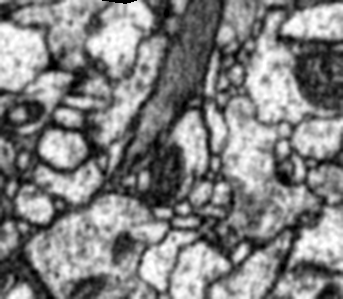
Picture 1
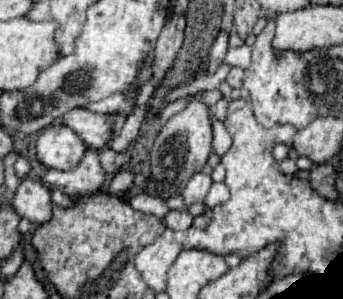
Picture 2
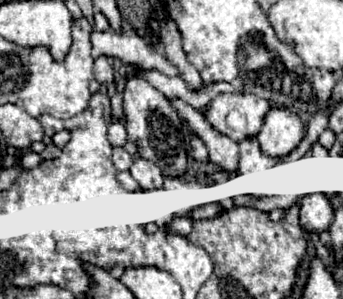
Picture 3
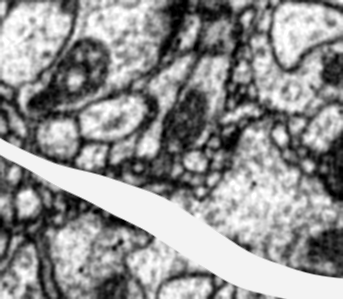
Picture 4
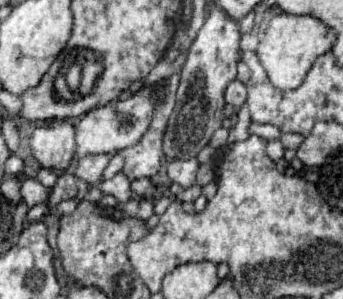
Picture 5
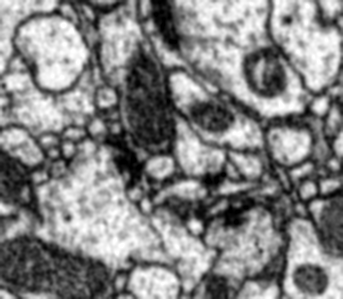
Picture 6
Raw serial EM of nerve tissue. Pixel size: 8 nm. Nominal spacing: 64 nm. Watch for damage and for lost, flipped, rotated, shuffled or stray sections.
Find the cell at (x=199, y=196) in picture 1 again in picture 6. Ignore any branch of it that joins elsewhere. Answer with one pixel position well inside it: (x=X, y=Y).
(x=160, y=168)

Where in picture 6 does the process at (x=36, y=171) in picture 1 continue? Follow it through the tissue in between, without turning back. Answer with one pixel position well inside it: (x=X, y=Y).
(x=252, y=167)

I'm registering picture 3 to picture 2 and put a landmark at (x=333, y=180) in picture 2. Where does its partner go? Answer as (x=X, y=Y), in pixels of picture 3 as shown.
(x=5, y=165)

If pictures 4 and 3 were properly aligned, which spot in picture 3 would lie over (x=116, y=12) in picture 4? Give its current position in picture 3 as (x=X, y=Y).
(x=225, y=6)

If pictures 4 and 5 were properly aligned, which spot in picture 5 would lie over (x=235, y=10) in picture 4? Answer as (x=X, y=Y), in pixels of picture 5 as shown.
(x=229, y=24)

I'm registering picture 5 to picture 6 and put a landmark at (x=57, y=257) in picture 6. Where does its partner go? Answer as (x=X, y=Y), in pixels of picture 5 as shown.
(x=285, y=257)

